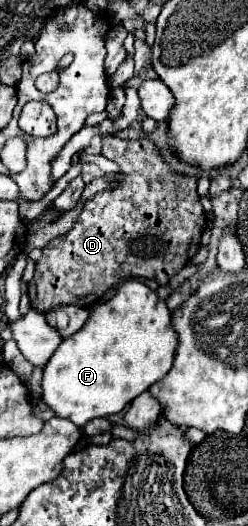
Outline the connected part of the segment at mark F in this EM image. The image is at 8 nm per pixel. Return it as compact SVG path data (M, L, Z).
M137 279L125 281L111 301L101 303L101 307L95 305L89 321L77 333L63 339L53 357L47 361L41 379L41 399L49 409L55 411L57 417L69 419L77 427L83 427L95 417L115 415L137 395L147 391L155 381L165 377L173 363L175 343L177 335L171 327L171 315L165 301L161 301L145 283Z

